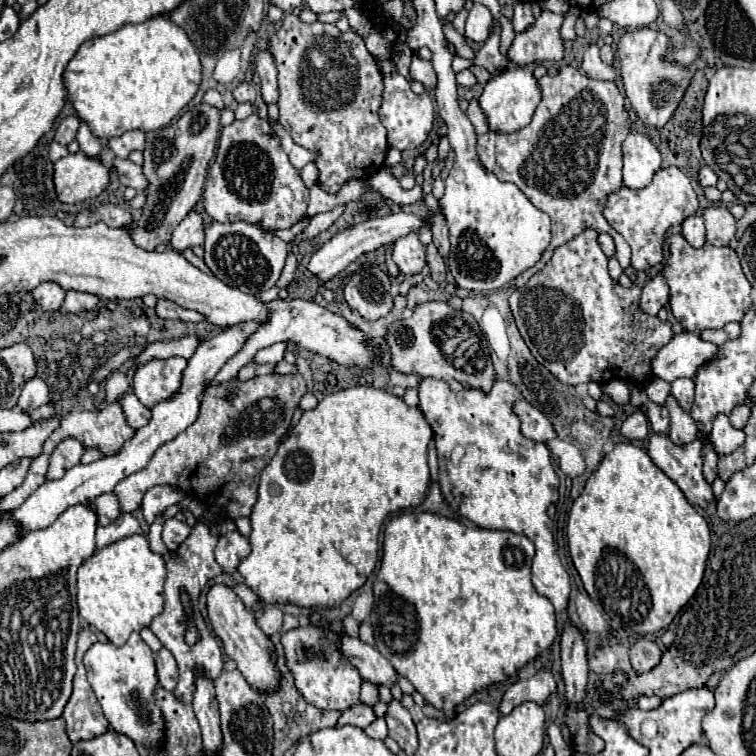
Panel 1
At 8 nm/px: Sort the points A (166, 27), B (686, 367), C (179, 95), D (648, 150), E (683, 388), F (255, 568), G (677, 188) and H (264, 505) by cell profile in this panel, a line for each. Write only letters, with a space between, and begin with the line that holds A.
A C
B
D
E
F H
G

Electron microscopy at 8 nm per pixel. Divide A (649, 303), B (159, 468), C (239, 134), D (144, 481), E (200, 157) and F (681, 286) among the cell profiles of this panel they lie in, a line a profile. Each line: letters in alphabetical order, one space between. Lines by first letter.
A
B D
C
E
F

